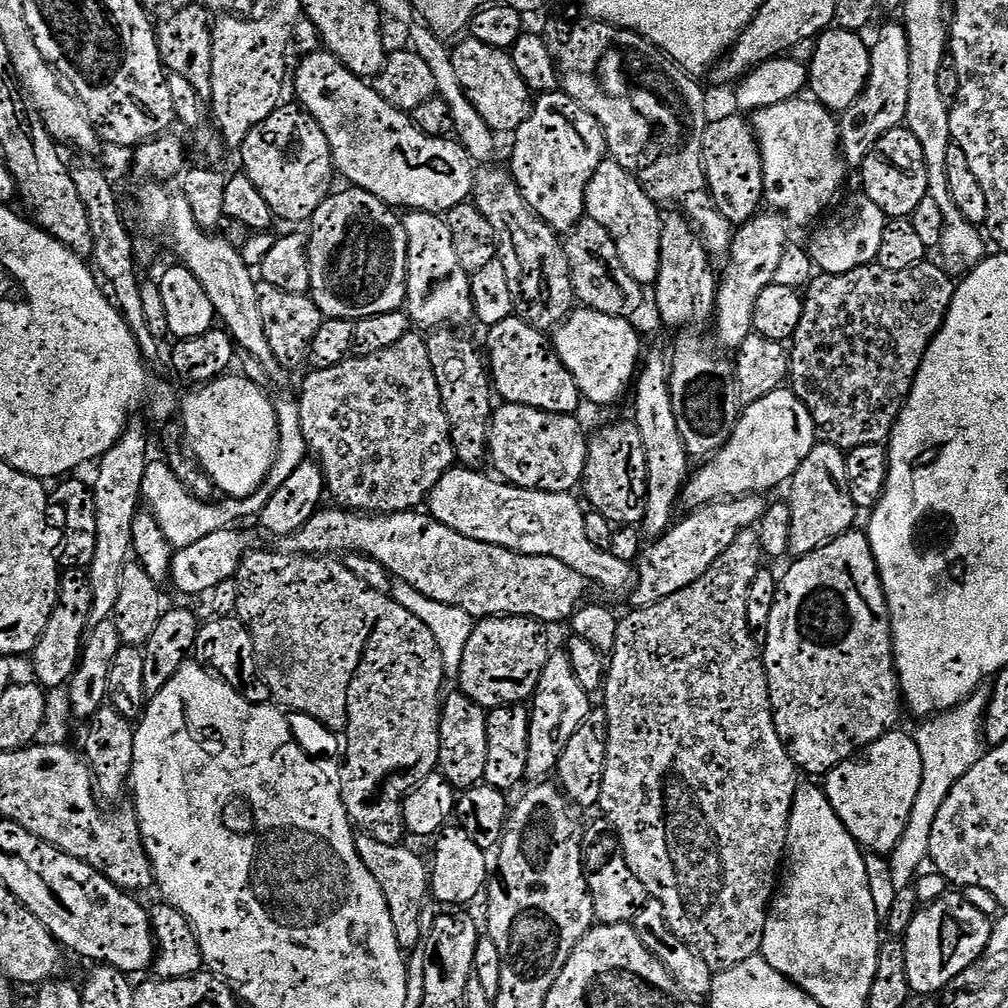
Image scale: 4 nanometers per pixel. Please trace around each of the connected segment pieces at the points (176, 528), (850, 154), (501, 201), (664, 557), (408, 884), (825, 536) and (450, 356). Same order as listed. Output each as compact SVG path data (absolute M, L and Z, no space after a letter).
M276 386L271 389L272 405L276 411L276 421L278 422L278 434L280 435L280 445L276 447L276 460L272 464L272 469L268 477L264 479L264 484L252 496L245 500L233 500L231 498L221 499L221 504L217 502L199 501L192 497L182 486L182 482L175 477L174 470L163 459L153 459L146 466L146 474L142 474L142 494L141 501L146 505L147 511L152 513L152 517L162 526L162 534L166 534L169 544L173 549L179 550L186 546L194 546L206 534L214 534L218 530L235 525L236 520L243 516L259 517L260 512L270 502L274 490L302 466L304 460L309 459L310 453L308 443L302 434L302 422L300 421L300 405L297 399L283 387Z
M903 23L888 24L870 48L868 87L854 106L839 117L840 150L845 165L859 166L874 150L874 146L890 130L901 127L906 118L906 104L910 102L910 42Z
M507 167L488 168L475 177L474 203L478 211L486 214L486 222L494 226L498 259L506 266L510 278L515 315L545 334L559 328L572 315L577 303L570 262L561 237L534 214Z
M760 494L721 500L718 504L706 504L691 511L681 524L673 523L662 538L649 543L641 552L634 587L630 592L631 607L649 608L670 598L670 594L678 594L678 590L698 582L698 578L702 578L702 574L718 562L720 555L738 538L738 534L759 525L759 520L764 516L764 500L765 497Z
M367 834L357 835L356 849L370 874L374 874L374 882L382 890L386 898L386 906L390 910L390 922L394 922L394 934L398 938L401 948L411 950L419 949L420 915L422 906L430 896L430 868L420 856L415 856L410 849L400 844L387 844L378 842L373 836Z
M817 442L806 454L802 466L793 474L792 521L788 524L788 548L793 557L799 558L834 542L845 532L853 531L858 515L854 498L850 498L850 482L846 482L845 449L832 444Z
M445 326L427 337L430 350L430 366L438 378L438 390L442 394L442 406L450 426L450 438L457 461L463 467L483 469L489 463L488 439L494 411L494 385L485 357L464 336Z

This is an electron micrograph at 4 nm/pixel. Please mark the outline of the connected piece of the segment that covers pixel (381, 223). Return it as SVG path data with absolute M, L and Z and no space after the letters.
M345 187L345 192L333 191L318 206L318 210L312 216L310 227L312 227L312 240L307 241L308 246L308 265L310 266L310 282L312 283L310 295L312 301L318 306L321 314L330 320L365 320L374 318L378 314L390 314L391 312L401 311L405 307L408 299L408 239L404 229L404 221L398 215L395 216L393 209L384 201L379 200L374 194L364 192L361 188Z

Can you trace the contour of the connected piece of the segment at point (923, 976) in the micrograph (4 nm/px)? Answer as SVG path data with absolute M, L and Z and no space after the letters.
M952 890L949 896L940 896L929 908L921 907L910 922L908 931L902 939L906 950L906 978L908 987L913 993L928 996L931 992L943 993L952 981L959 978L966 969L973 967L983 957L986 946L990 942L993 921L976 904L971 904L959 891Z

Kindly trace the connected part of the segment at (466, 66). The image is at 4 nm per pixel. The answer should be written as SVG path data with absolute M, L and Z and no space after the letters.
M461 39L457 48L451 49L454 70L466 98L482 114L482 122L497 134L514 134L532 116L534 93L526 86L522 74L514 66L511 55L503 47L495 48L484 40Z

